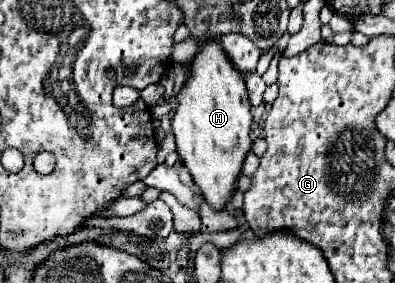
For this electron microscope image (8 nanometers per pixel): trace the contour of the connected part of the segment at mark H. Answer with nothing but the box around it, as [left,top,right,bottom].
[171,40,251,210]

